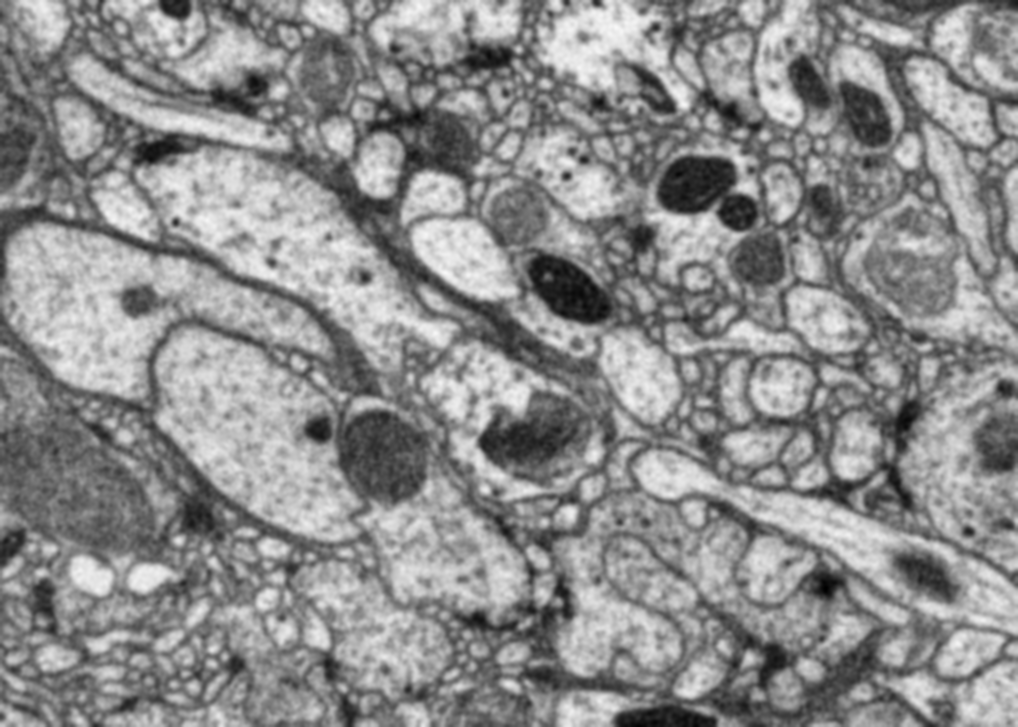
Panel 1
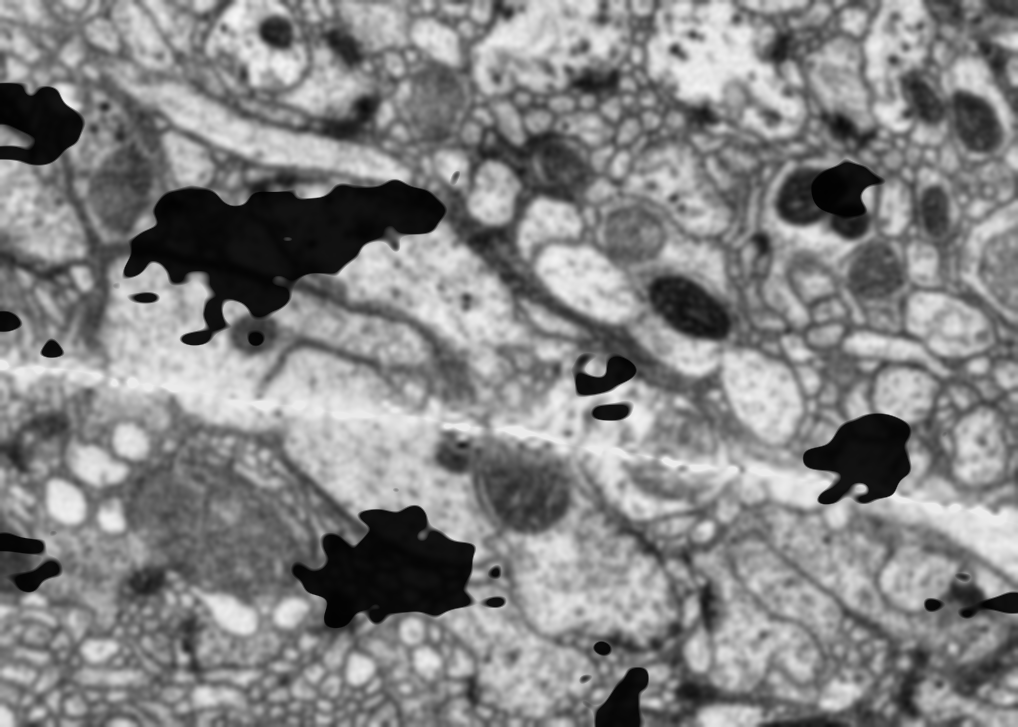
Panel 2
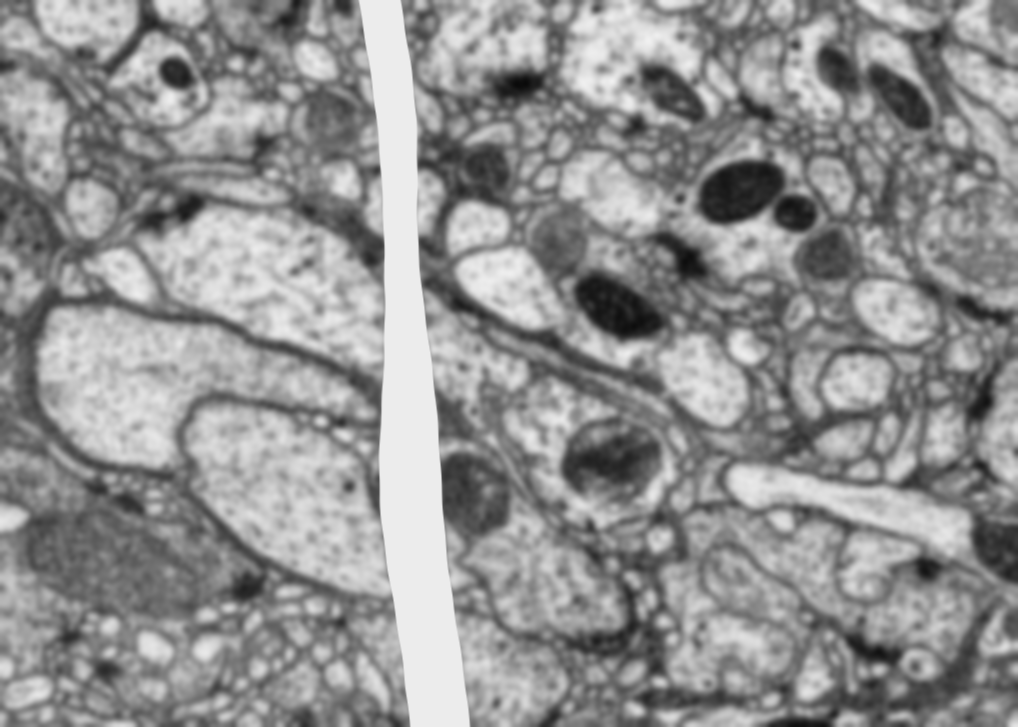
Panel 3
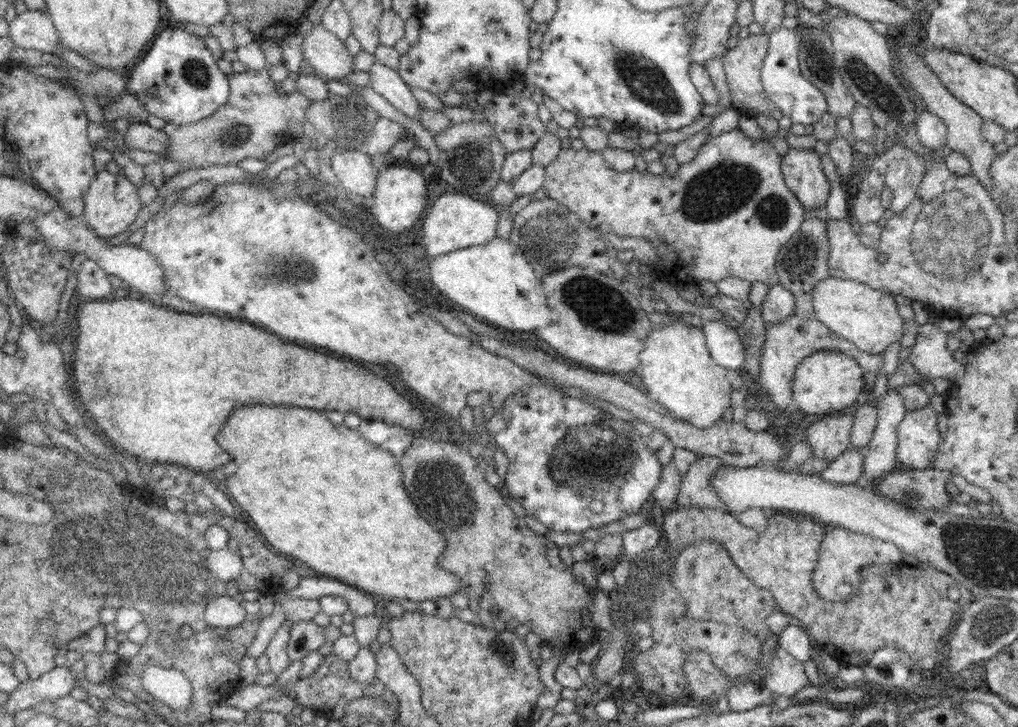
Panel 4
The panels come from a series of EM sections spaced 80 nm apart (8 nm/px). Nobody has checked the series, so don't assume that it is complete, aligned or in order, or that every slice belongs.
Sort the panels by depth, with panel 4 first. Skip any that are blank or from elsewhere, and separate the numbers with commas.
4, 3, 1, 2

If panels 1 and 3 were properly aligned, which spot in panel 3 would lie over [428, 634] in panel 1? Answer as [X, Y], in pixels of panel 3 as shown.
[540, 667]

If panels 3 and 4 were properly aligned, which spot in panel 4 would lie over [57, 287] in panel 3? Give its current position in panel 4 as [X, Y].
[80, 285]

